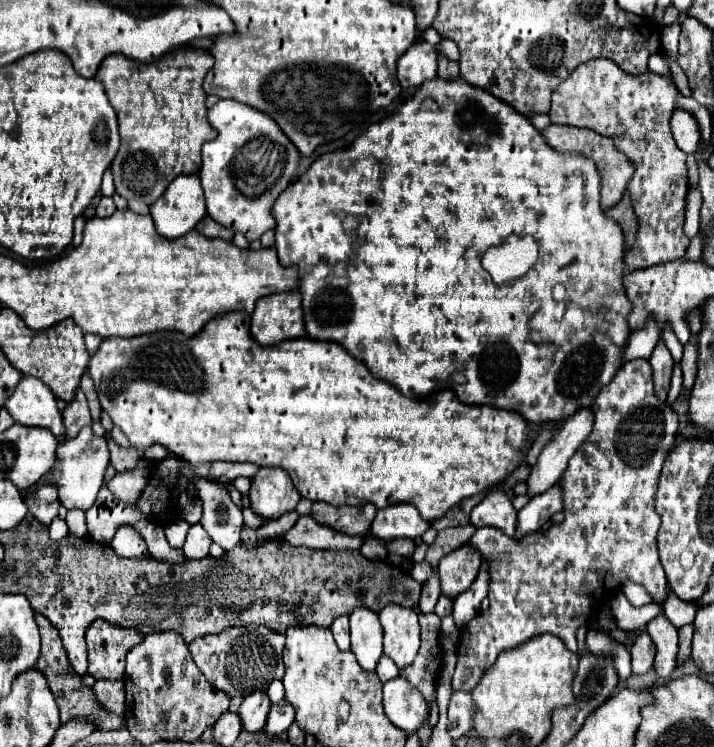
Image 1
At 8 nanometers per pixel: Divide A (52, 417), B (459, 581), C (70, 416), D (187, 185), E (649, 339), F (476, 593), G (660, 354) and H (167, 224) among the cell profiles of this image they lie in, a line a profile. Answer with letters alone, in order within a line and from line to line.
A
B
C
D H
E
F
G

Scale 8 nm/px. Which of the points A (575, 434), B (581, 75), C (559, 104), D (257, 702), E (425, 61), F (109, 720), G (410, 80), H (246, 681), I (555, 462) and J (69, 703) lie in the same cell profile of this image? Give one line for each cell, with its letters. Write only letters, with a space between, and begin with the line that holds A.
A I
B C
D
E G
F J
H

